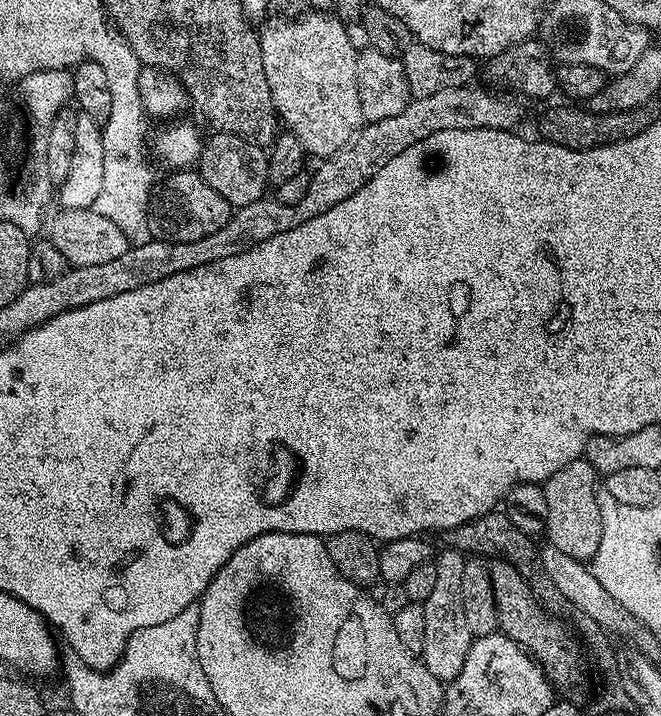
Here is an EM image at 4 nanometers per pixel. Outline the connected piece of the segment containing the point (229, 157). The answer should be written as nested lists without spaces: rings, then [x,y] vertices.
[[[213,131],[212,137],[203,141],[198,161],[200,177],[218,190],[222,198],[231,204],[233,209],[250,206],[250,202],[265,199],[264,184],[269,183],[268,178],[268,152],[263,147],[238,134]]]

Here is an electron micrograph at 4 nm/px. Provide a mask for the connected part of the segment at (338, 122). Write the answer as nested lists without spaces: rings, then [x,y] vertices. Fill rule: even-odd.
[[[317,12],[299,16],[272,14],[262,20],[258,28],[262,66],[277,117],[302,142],[305,153],[311,157],[334,155],[365,123],[359,105],[358,48],[346,28],[339,17]]]

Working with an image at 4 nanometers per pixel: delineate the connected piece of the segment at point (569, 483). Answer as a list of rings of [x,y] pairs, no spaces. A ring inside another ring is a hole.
[[[583,458],[570,462],[566,466],[562,466],[562,470],[558,470],[558,474],[554,474],[549,480],[545,480],[542,487],[546,494],[546,526],[544,532],[547,543],[554,545],[558,550],[562,550],[562,554],[570,554],[570,558],[581,562],[591,561],[598,550],[598,542],[602,542],[602,514],[596,497],[598,473],[594,470],[594,466],[590,466],[590,462]]]

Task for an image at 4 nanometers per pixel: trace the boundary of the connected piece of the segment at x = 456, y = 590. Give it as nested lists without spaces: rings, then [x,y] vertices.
[[[445,547],[444,553],[435,557],[436,578],[430,598],[423,600],[426,610],[426,638],[418,654],[426,670],[442,682],[453,680],[466,662],[466,654],[474,639],[470,626],[466,626],[466,613],[462,611],[462,574],[466,570],[465,553],[454,547]]]

